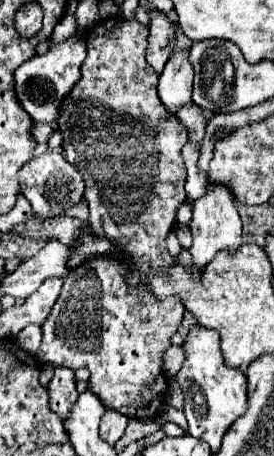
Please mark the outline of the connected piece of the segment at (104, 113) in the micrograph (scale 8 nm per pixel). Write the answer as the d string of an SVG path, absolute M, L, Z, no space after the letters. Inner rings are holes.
M106 19L94 25L86 41L80 81L60 103L56 127L66 137L62 143L64 157L84 175L84 199L90 207L88 229L94 237L102 237L104 233L116 247L108 255L88 257L66 275L62 293L42 325L44 337L36 355L54 367L70 367L74 371L86 367L90 371L88 383L102 403L130 419L156 417L160 413L168 391L168 381L162 373L162 355L170 347L170 337L176 333L184 315L180 297L170 295L158 299L150 291L150 279L174 267L176 261L168 255L164 239L174 229L178 205L186 201L186 167L180 155L186 133L176 117L168 117L168 111L158 99L158 73L146 63L146 37L148 27L136 19ZM134 269L142 277L136 285L130 285L128 273Z

